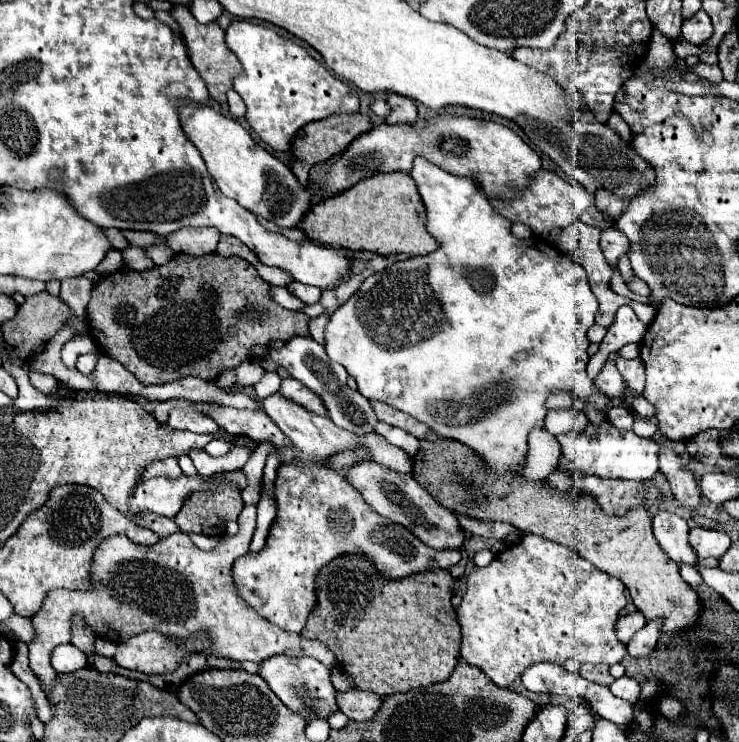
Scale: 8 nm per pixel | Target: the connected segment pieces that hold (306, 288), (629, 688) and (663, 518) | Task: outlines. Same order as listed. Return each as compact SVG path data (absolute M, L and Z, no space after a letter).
M292 281L286 289L288 289L294 297L298 297L300 301L304 301L306 305L312 305L312 303L318 303L318 301L320 301L320 289L318 289L318 287L310 287L310 285Z
M624 675L624 677L616 679L610 685L610 691L612 691L612 695L616 695L620 699L626 699L626 701L632 701L636 705L638 703L638 695L640 695L640 685L638 685L636 679Z
M658 511L652 519L652 531L666 555L676 563L696 565L696 555L688 545L688 523L670 511Z

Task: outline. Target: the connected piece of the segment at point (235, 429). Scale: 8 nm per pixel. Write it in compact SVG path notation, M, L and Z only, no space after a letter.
M218 407L202 411L210 419L218 423L220 429L236 435L236 437L248 437L254 441L272 441L276 447L282 447L286 443L284 433L278 429L278 425L266 415L262 407L256 409L234 409L234 407Z

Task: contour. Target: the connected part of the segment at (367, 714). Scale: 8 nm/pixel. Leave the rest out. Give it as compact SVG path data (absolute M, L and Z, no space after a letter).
M352 689L336 695L340 711L352 721L370 721L382 705L382 697L372 691Z

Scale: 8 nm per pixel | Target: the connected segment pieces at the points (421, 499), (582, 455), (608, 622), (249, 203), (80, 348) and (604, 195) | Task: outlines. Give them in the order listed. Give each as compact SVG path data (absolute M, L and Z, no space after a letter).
M374 461L358 463L344 475L360 493L362 497L384 517L388 517L394 523L404 525L408 531L414 533L424 545L434 547L438 551L444 549L462 549L464 545L464 531L456 519L456 515L448 509L444 509L436 499L430 497L426 489L422 489L412 475L396 473L384 465L378 465Z
M602 423L598 429L588 425L584 433L570 431L564 435L558 435L558 441L562 445L562 459L560 467L572 471L572 473L584 473L584 475L598 475L598 477L612 477L612 479L634 479L634 481L646 481L658 471L658 445L652 439L638 437L634 431L622 431L612 427L610 423Z
M524 535L518 545L510 545L498 553L488 567L470 573L468 591L460 603L460 657L468 665L480 667L498 687L508 687L524 669L544 661L554 665L562 665L566 659L578 659L580 663L620 663L626 655L626 645L616 639L614 625L624 607L622 581L594 569L584 557L564 545L538 535Z
M180 99L178 115L186 137L202 153L210 175L226 197L236 199L242 207L270 219L278 227L298 227L316 187L310 185L308 189L302 189L298 179L282 161L274 159L266 149L256 145L250 133L238 121L224 117L212 107L190 99Z
M88 335L74 337L74 339L70 339L70 341L64 345L64 349L62 349L62 363L64 363L68 369L74 369L78 355L82 355L82 353L94 353L94 351L96 351L96 345L94 345L94 341L92 341Z
M598 191L596 193L596 207L598 211L602 211L608 219L610 225L616 225L616 217L620 217L620 213L626 211L626 203L622 203L618 197L614 197L608 191Z

